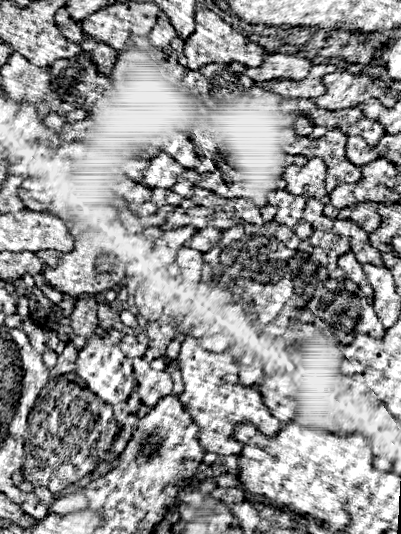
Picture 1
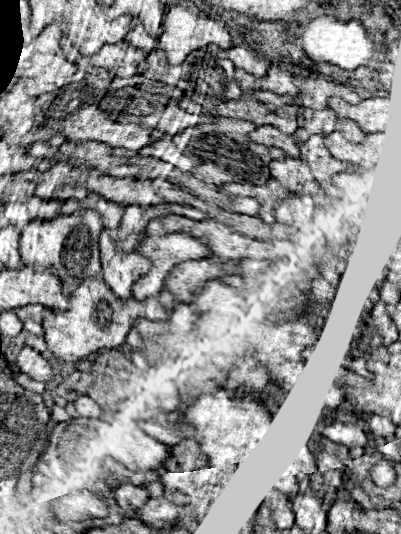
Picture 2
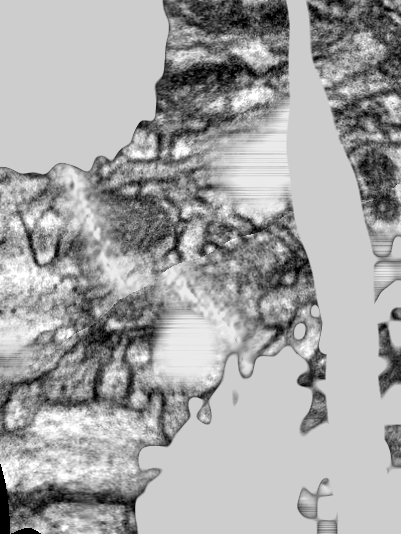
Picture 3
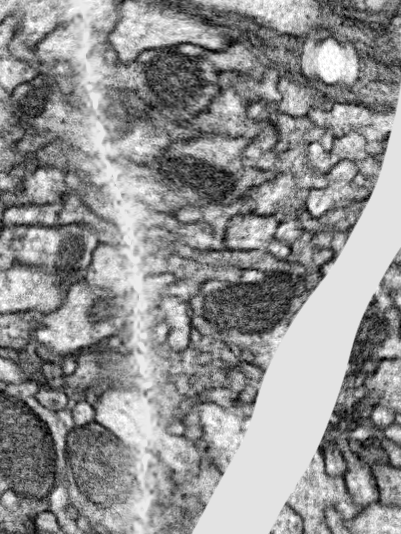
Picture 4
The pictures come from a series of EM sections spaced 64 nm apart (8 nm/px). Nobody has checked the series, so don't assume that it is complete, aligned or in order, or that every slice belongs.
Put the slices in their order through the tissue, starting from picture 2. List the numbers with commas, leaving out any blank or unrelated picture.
2, 3, 4, 1

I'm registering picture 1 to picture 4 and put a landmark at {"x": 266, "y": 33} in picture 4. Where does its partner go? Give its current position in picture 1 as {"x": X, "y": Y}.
{"x": 310, "y": 38}

